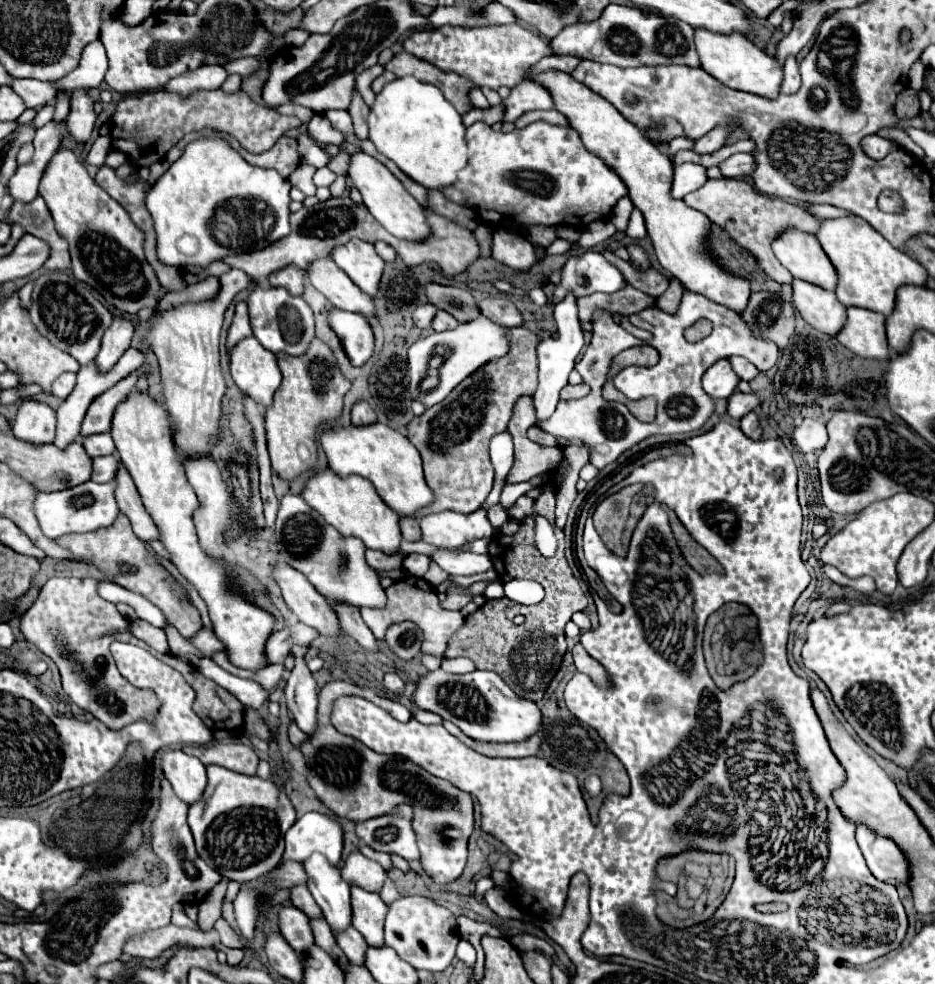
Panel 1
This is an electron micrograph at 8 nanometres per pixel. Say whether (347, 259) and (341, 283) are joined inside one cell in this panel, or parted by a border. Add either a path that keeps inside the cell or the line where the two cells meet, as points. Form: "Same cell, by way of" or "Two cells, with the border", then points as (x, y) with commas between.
Two cells, with the border (331, 256), (336, 265), (343, 269), (346, 275), (364, 293), (373, 296)

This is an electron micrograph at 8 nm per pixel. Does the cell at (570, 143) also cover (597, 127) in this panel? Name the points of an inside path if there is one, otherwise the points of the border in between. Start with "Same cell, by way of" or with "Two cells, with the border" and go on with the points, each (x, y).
Two cells, with the border (569, 126), (578, 132), (582, 143), (588, 151), (595, 153), (606, 165), (610, 166), (610, 169), (613, 169), (613, 172), (618, 173), (621, 177)

